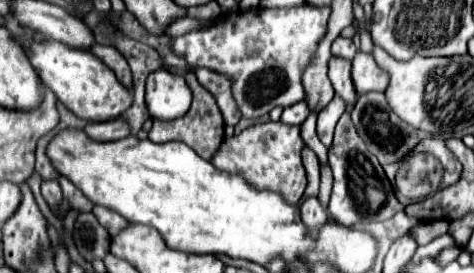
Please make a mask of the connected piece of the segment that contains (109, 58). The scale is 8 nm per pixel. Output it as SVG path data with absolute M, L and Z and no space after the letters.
M95 43L95 45L91 45L89 51L91 51L93 55L97 55L97 57L115 73L115 77L117 77L127 89L131 89L131 71L129 71L129 65L127 65L125 57L123 57L115 47L107 47L107 45Z

